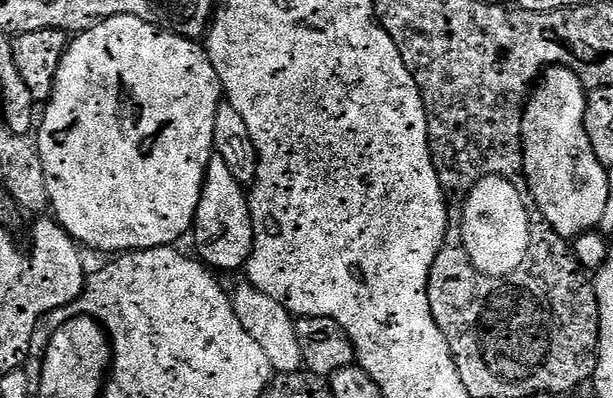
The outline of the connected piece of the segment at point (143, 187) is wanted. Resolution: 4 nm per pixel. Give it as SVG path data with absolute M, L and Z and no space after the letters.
M115 16L93 24L85 32L73 35L58 66L52 99L47 101L45 108L48 109L45 112L43 109L42 119L34 136L42 166L48 175L48 189L52 199L50 208L51 211L56 211L55 219L85 249L97 248L100 252L112 252L108 254L140 252L143 248L166 248L180 242L176 240L182 239L187 232L189 235L196 222L206 170L214 155L214 120L218 118L221 103L220 79L207 51L197 41L187 40L177 32L151 24L137 16Z

